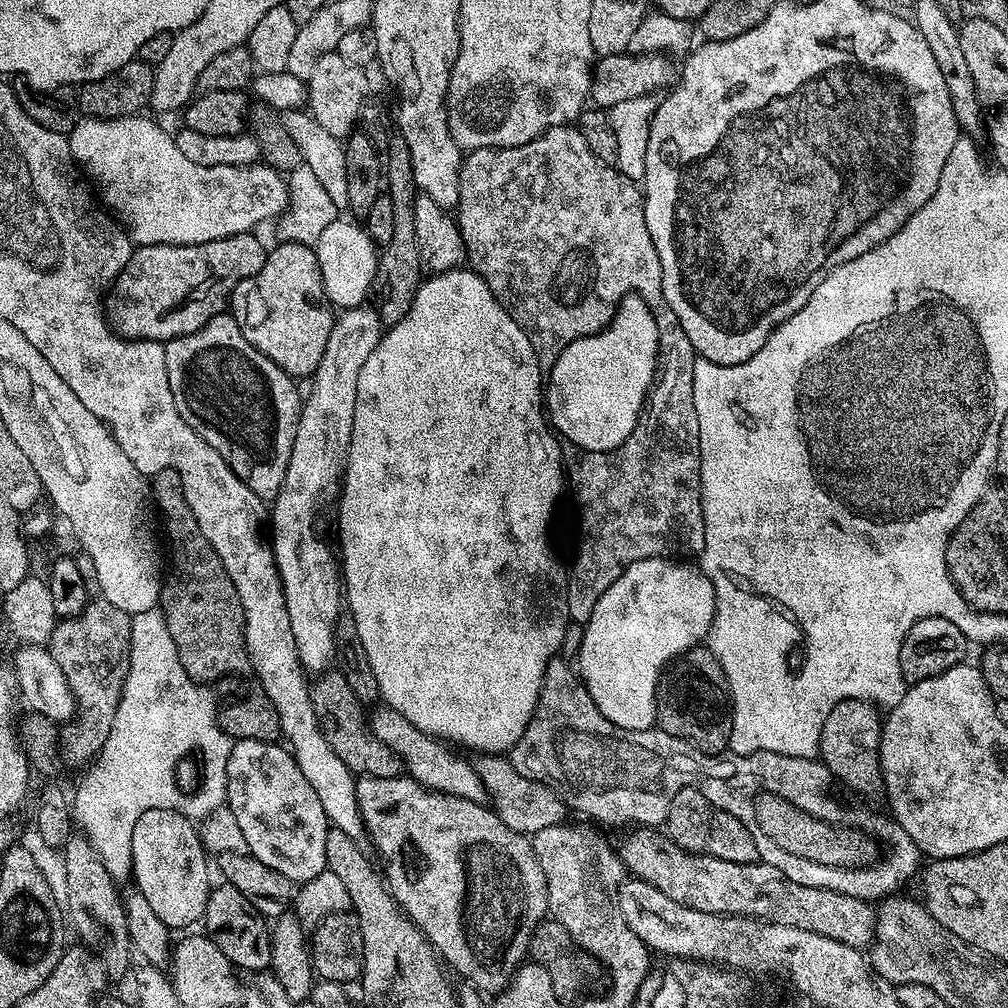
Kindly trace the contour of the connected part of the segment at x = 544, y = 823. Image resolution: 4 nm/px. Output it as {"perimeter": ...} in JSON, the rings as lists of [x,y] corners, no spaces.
{"perimeter":[[[484,754],[475,761],[476,773],[482,778],[482,786],[488,795],[487,803],[492,811],[510,826],[510,830],[533,834],[555,824],[565,823],[566,805],[554,790],[542,782],[526,778],[512,769],[511,759],[504,754]]]}

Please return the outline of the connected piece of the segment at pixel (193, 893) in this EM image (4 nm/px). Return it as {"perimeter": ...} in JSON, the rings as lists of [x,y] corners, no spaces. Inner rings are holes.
{"perimeter":[[[151,808],[136,819],[132,831],[132,876],[134,881],[136,880],[134,884],[146,896],[151,909],[158,914],[158,918],[169,930],[188,928],[195,920],[196,923],[203,921],[210,891],[210,883],[208,884],[210,860],[207,858],[209,859],[204,845],[200,842],[197,825],[175,808]]]}

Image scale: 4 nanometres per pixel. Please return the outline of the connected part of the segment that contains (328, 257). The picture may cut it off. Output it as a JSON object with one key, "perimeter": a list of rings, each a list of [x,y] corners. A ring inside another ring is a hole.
{"perimeter":[[[345,218],[334,220],[314,246],[327,298],[333,307],[340,310],[361,307],[365,303],[364,298],[367,295],[369,297],[373,279],[376,277],[379,260],[377,245],[369,238],[367,231],[359,223],[356,224]]]}

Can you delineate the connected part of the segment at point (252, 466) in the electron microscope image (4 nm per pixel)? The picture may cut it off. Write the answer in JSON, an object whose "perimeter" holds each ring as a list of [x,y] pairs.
{"perimeter":[[[230,314],[215,316],[194,334],[186,334],[167,341],[164,344],[164,353],[166,354],[166,374],[170,378],[170,394],[174,394],[174,406],[178,406],[178,414],[182,414],[182,418],[190,426],[190,430],[194,430],[203,440],[210,442],[210,446],[214,446],[214,450],[218,450],[218,454],[222,454],[222,458],[228,463],[232,473],[242,482],[246,482],[246,486],[250,486],[250,490],[254,490],[254,494],[258,494],[261,498],[275,498],[282,486],[282,478],[286,478],[286,466],[290,466],[290,450],[294,446],[296,427],[300,421],[302,403],[296,393],[296,380],[283,372],[277,364],[270,362],[270,358],[266,358],[266,354],[262,354],[254,346],[250,346],[250,342],[246,342],[242,330],[236,325],[236,319]]]}

